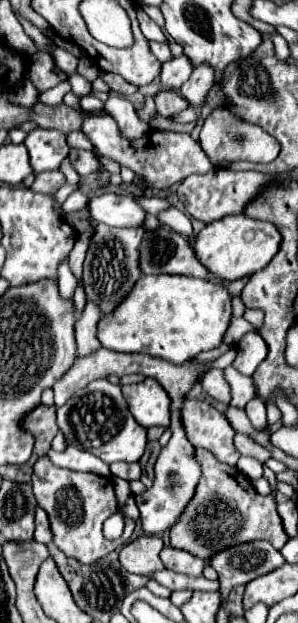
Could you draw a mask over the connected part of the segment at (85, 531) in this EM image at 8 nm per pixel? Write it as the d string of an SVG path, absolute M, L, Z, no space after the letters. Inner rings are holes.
M40 457L34 465L32 489L34 489L38 505L48 513L56 547L68 557L80 561L82 565L98 563L102 557L106 557L114 549L128 543L134 531L134 521L124 519L126 525L120 539L110 541L102 533L102 523L118 511L112 479L106 479L94 473L78 473L70 469L60 469L60 467L54 467L48 457Z

